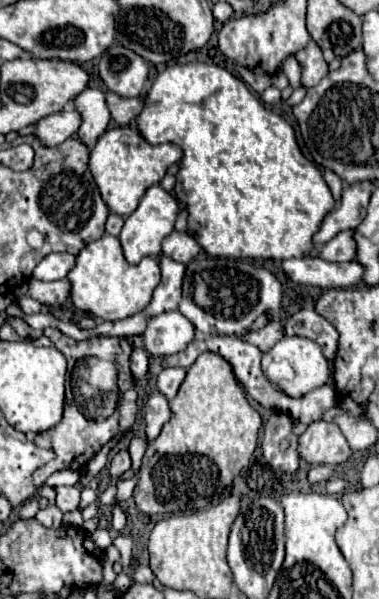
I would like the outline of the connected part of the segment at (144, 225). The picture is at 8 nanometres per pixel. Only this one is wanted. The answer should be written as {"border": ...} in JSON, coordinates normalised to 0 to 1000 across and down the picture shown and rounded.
{"border":[[[401,311],[375,327],[364,347],[332,364],[322,387],[317,387],[317,407],[327,417],[327,431],[338,441],[364,441],[380,427],[417,427],[427,414],[427,401],[459,384],[459,371],[470,361],[470,334],[438,321],[427,311]]]}

